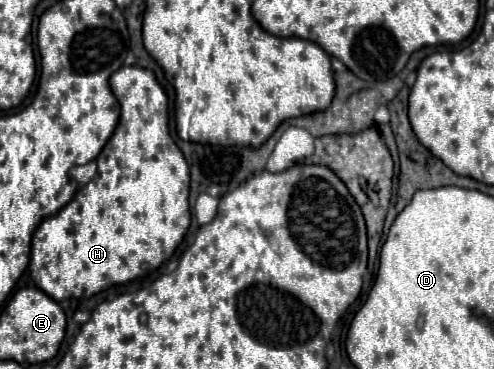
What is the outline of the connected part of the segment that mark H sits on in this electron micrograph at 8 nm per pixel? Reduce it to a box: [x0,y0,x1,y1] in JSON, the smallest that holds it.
[32,65,190,303]

